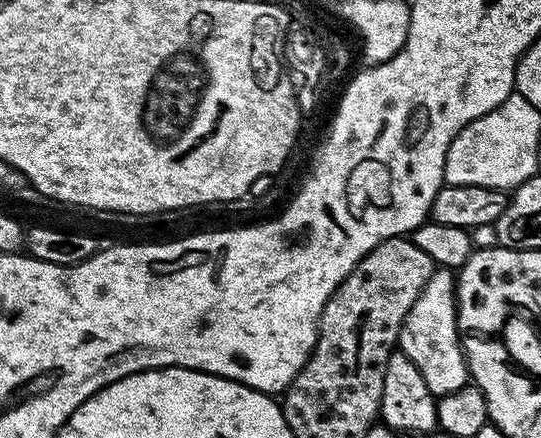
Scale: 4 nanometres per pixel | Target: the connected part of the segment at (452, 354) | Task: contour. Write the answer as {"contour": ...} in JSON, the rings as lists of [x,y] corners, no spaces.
{"contour":[[[435,269],[428,284],[424,284],[424,292],[420,292],[408,316],[404,316],[396,346],[420,368],[424,384],[428,384],[435,396],[456,392],[456,388],[467,385],[466,354],[462,351],[462,335],[458,332],[458,283],[453,269]]]}

